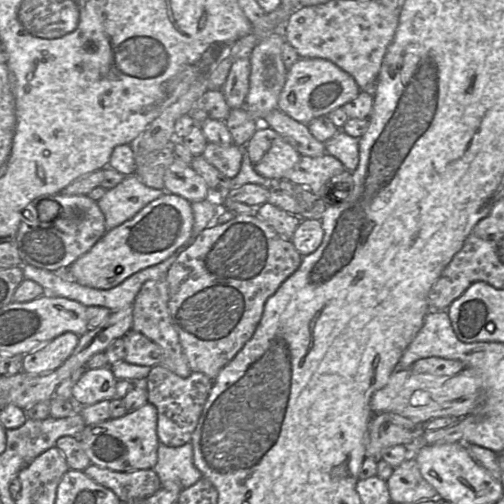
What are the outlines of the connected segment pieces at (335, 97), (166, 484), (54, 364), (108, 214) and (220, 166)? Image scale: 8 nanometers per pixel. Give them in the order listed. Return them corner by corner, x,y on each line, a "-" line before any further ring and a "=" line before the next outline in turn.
301,58
289,68
280,93
278,109
296,121
308,125
313,119
328,115
355,99
361,89
355,79
333,62
322,58
=
160,442
157,454
157,463
153,470
165,489
178,489
181,486
181,490
184,490
202,478
202,473
193,462
191,442
178,447
=
65,332
23,356
22,371
31,375
50,373
59,368
78,345
80,336
=
136,175
125,177
97,201
105,218
106,231
133,218
146,205
165,193
165,190
147,187
=
207,142
201,155
223,175
232,179
240,171
243,158
243,148
235,144
221,146

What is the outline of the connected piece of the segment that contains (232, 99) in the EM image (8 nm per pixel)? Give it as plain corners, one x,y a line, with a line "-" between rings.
249,56
240,57
233,61
227,79
219,89
230,109
245,107
249,91
250,70

